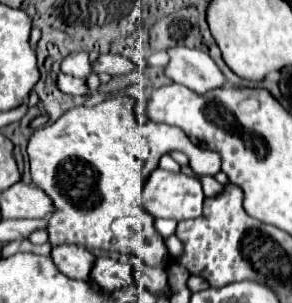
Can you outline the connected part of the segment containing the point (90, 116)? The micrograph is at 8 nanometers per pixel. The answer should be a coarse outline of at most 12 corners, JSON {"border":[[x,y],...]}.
{"border":[[135,100],[75,106],[35,130],[49,244],[169,252],[141,199],[161,156],[197,176],[221,156]]}

